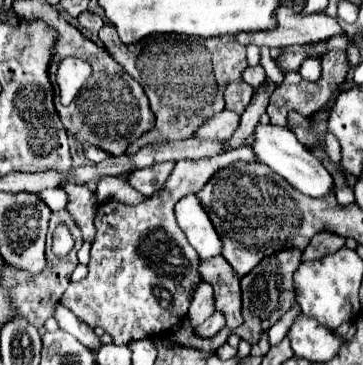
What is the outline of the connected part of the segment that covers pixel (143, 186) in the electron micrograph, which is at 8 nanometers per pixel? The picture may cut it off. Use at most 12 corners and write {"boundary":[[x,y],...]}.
{"boundary":[[174,163],[132,171],[126,181],[142,195],[156,193]]}

